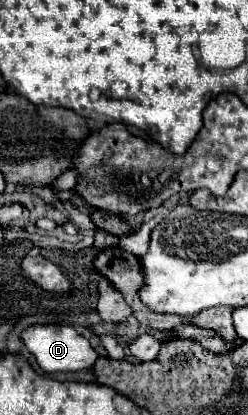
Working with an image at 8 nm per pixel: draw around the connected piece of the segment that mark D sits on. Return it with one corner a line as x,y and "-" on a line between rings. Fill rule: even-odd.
32,326
22,334
22,340
26,344
26,348
30,350
30,354
36,358
38,366
44,372
78,372
78,370
88,370
98,354
92,350
90,342
80,336
72,326

